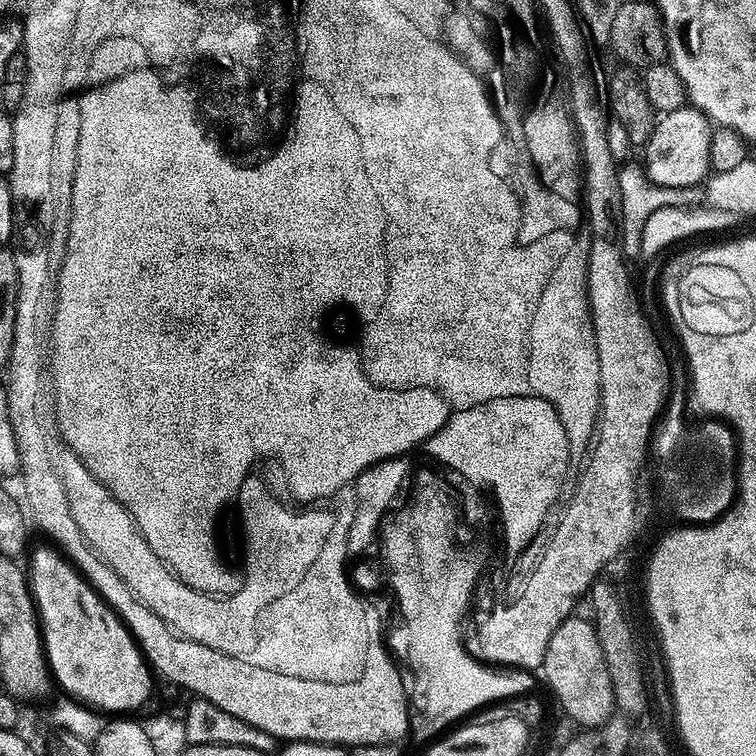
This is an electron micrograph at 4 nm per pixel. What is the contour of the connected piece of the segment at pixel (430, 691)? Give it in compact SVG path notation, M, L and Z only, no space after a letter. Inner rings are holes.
M414 480L412 488L416 488L416 492L412 492L408 508L404 508L404 512L396 512L396 516L388 520L388 528L384 528L384 560L388 560L392 584L396 584L396 592L400 592L400 601L395 605L400 612L400 625L392 633L387 633L386 644L392 656L403 665L400 677L404 680L404 692L414 713L408 717L411 739L432 742L468 718L463 716L487 704L496 704L499 700L500 704L512 697L531 693L536 680L528 670L476 672L477 661L465 642L456 640L456 621L460 620L461 612L470 612L468 593L474 583L481 582L480 572L486 568L483 562L476 560L476 552L480 552L476 544L480 544L480 540L476 540L476 532L448 532L448 496L428 496L428 484L424 484L424 480ZM464 540L472 540L472 560L468 560L468 564L464 564Z

